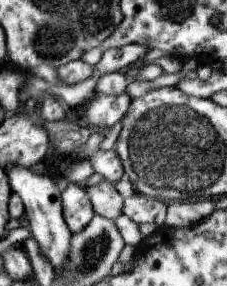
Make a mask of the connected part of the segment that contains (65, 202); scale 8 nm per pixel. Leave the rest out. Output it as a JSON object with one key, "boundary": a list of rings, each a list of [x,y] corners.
{"boundary":[[[68,184],[61,191],[63,215],[71,234],[83,231],[94,218],[85,185]]]}

